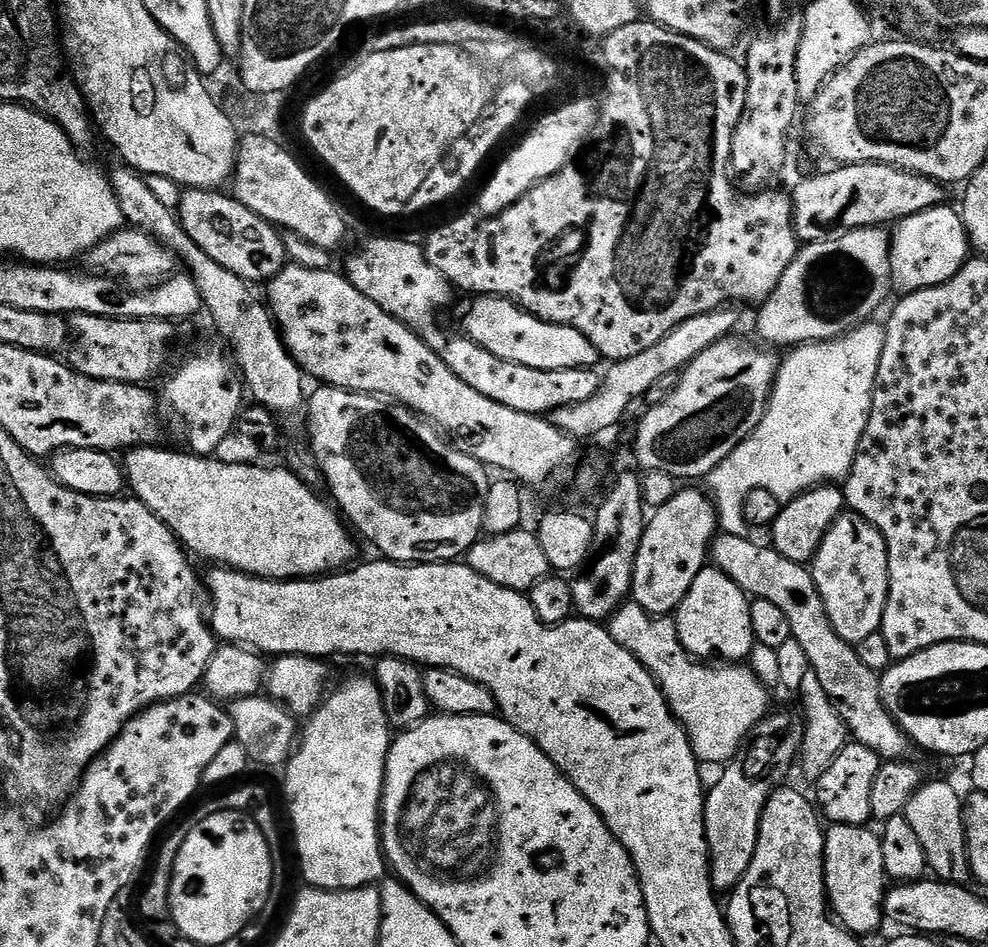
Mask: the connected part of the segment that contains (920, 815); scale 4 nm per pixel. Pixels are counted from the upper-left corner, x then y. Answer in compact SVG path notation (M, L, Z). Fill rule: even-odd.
M931 780L921 784L914 798L910 798L905 806L902 815L906 822L910 822L914 834L918 834L918 842L922 842L928 867L934 873L935 879L945 884L964 886L970 880L964 833L964 802L961 793L956 793L946 781Z

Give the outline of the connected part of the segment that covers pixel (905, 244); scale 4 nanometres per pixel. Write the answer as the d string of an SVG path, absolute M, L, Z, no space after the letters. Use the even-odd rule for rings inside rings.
M937 206L922 210L899 221L891 233L890 274L891 291L897 297L909 296L911 292L926 290L942 282L950 282L954 274L964 269L970 259L968 231L963 215L949 206Z

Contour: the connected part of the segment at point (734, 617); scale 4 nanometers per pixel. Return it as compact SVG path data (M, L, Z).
M715 566L703 568L674 613L680 644L685 652L702 662L722 658L727 663L739 663L753 649L753 626L750 598L728 575Z

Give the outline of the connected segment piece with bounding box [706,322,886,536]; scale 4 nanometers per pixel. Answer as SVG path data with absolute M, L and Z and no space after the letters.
M869 322L858 326L854 331L847 332L847 334L840 336L837 340L824 340L820 344L802 344L793 347L791 351L787 353L789 356L786 357L785 360L783 357L776 374L776 381L772 387L772 396L768 399L766 414L762 418L762 422L758 422L756 429L706 477L706 484L708 484L706 485L706 491L714 501L714 511L718 521L718 528L723 535L749 535L750 529L747 522L744 521L742 506L746 502L746 494L750 494L750 490L770 490L770 494L774 494L774 498L778 498L782 502L787 502L793 500L796 496L800 496L803 492L809 492L811 488L828 486L833 482L843 482L848 479L850 470L854 466L856 451L862 442L862 434L866 430L866 422L872 413L872 391L874 390L874 382L878 378L878 362L882 358L882 346L886 342L884 324L880 322L878 322L878 324L876 323L877 322Z

